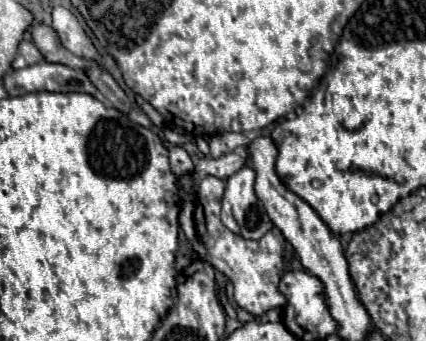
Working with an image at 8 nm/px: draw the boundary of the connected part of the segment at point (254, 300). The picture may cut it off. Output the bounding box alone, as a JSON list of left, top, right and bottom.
[197,175,287,317]

